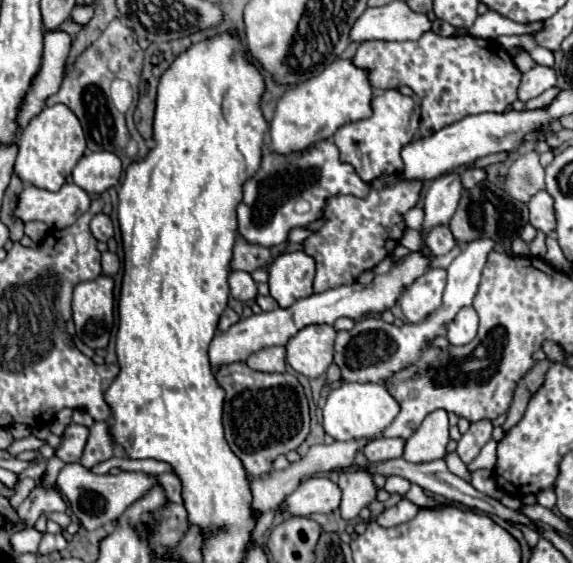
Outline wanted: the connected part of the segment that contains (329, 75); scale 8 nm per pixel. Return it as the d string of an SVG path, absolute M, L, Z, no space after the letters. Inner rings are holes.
M336 59L320 75L308 79L308 83L300 83L300 87L290 87L282 95L270 123L270 149L280 155L288 155L330 139L340 125L370 117L370 99L372 87L368 83L368 73L364 69L356 69L352 61Z

